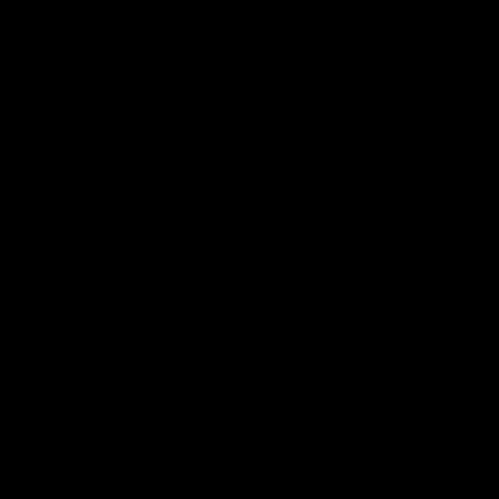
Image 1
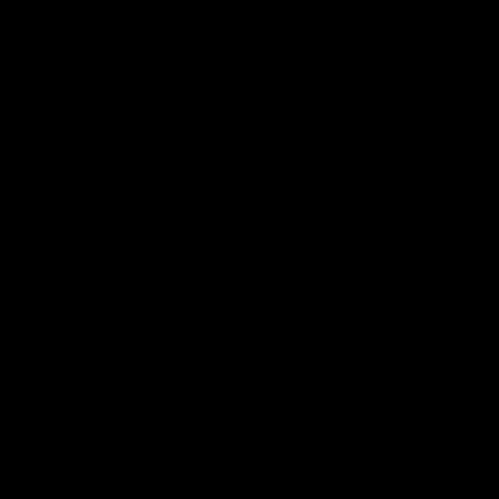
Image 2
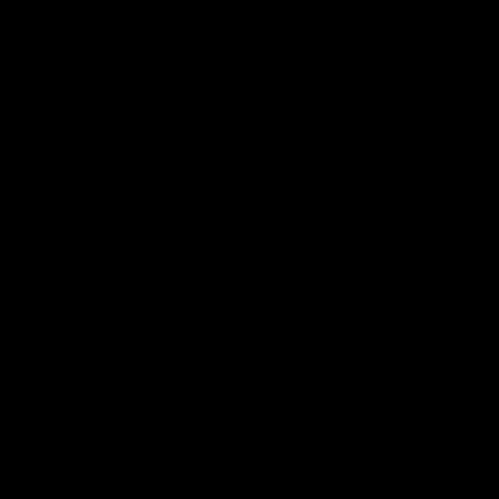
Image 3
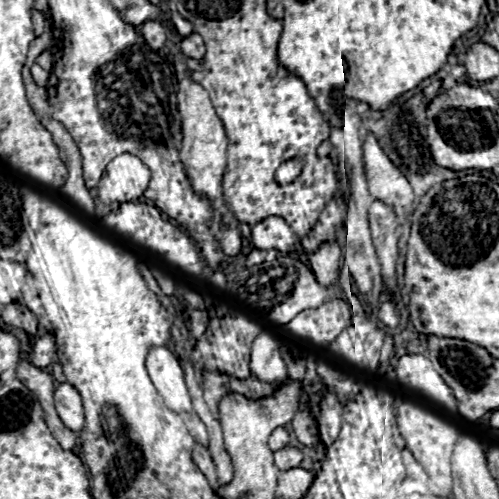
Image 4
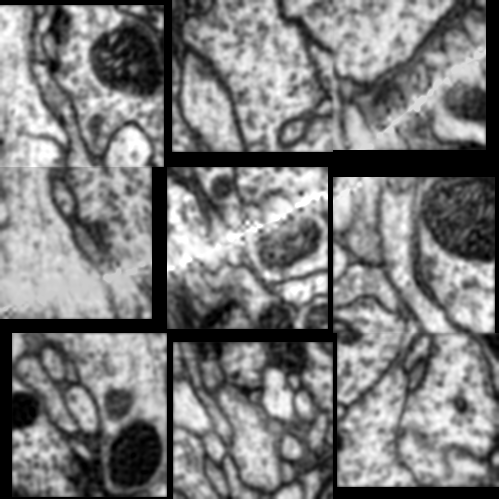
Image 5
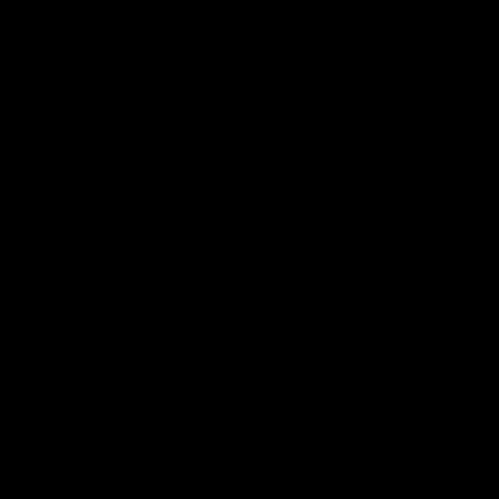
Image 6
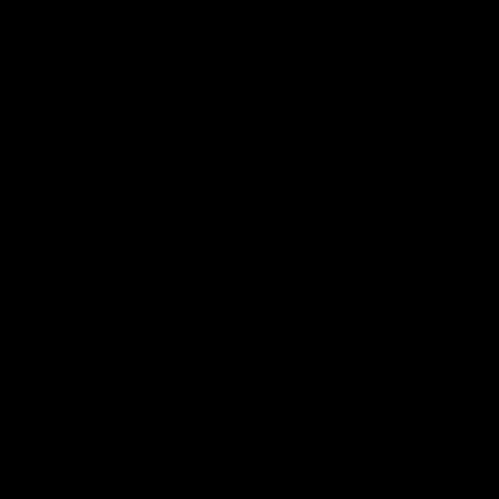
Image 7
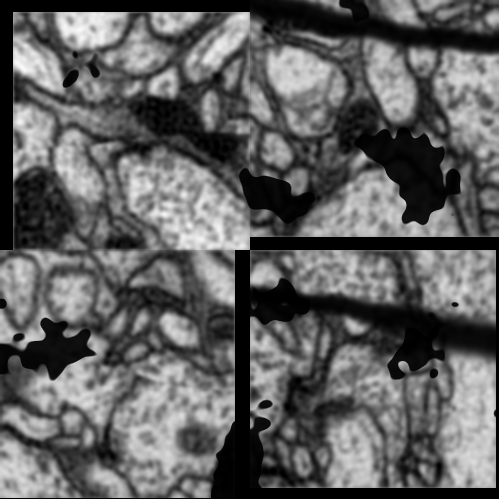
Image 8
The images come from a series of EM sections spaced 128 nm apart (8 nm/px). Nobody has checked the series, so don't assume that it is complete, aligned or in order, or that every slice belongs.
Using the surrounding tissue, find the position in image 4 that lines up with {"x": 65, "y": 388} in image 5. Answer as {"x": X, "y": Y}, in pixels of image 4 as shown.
{"x": 56, "y": 389}

